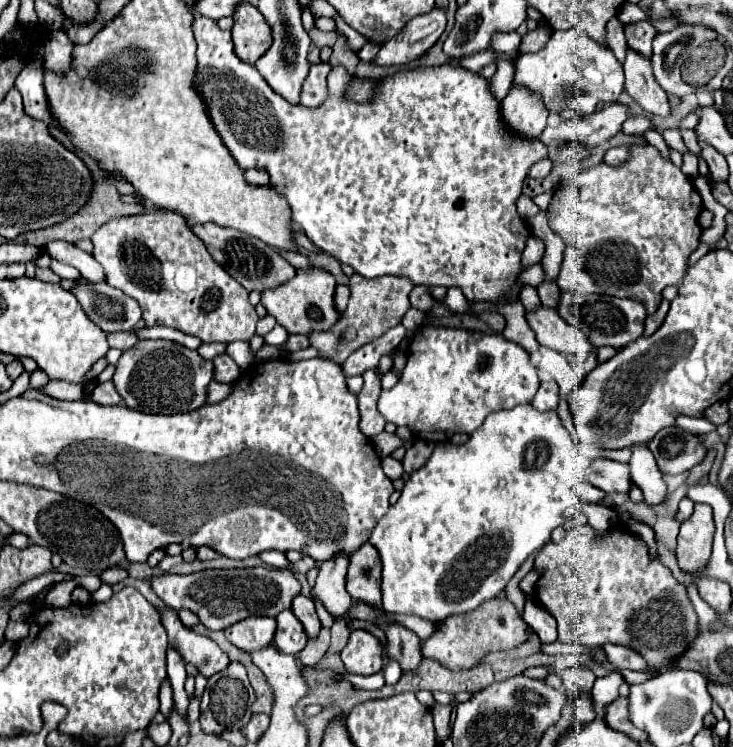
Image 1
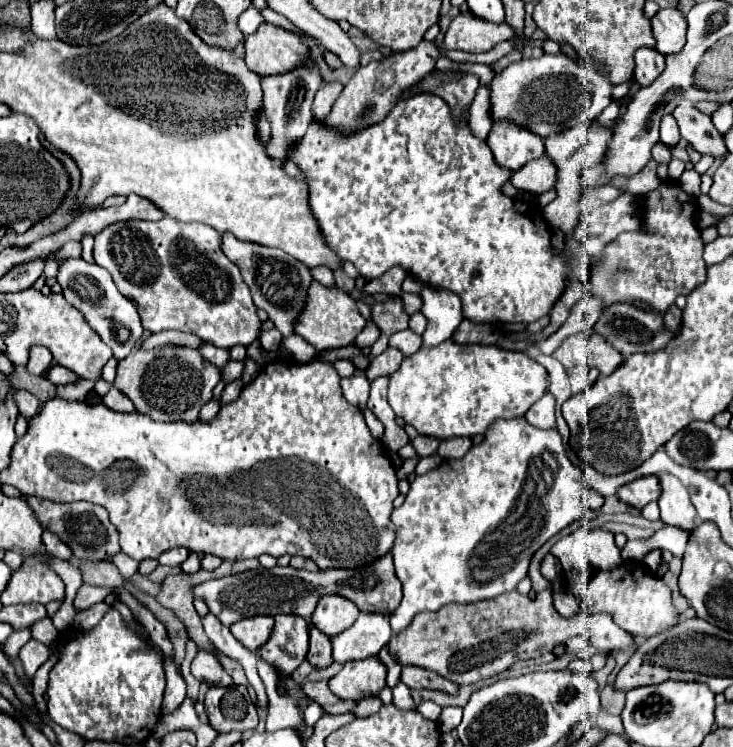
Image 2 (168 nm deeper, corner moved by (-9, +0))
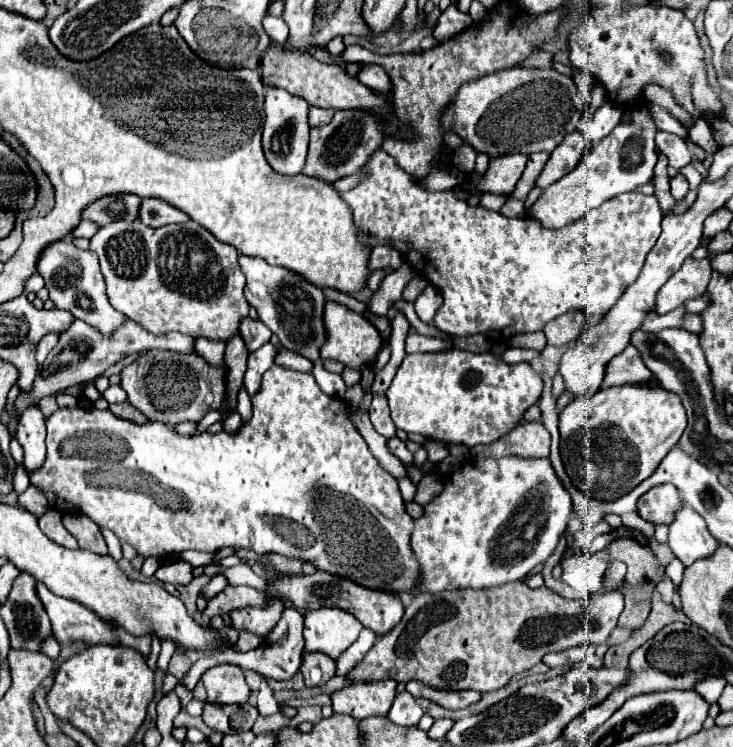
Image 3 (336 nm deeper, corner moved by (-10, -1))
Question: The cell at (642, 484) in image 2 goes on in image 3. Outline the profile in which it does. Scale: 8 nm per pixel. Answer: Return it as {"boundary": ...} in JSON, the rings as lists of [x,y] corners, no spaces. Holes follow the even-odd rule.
{"boundary":[[[660,485],[638,499],[638,513],[652,525],[670,525],[682,509],[682,499],[674,485]]]}

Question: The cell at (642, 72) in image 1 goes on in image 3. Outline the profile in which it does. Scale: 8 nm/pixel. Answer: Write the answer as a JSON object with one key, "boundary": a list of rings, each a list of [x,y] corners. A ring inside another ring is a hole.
{"boundary":[[[658,131],[656,133],[656,145],[658,145],[660,153],[668,157],[670,167],[674,167],[676,171],[680,171],[682,167],[690,165],[692,155],[690,155],[686,143],[684,143],[680,137],[676,137],[676,135],[672,135],[672,133]]]}

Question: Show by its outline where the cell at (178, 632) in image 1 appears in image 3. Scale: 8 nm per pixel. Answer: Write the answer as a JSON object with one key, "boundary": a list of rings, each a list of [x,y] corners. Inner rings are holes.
{"boundary":[[[216,665],[202,675],[204,687],[208,691],[208,703],[216,705],[244,705],[250,697],[250,687],[244,673],[236,665]]]}

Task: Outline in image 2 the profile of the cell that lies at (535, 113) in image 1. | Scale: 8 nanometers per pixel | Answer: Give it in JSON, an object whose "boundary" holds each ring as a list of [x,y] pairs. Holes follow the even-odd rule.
{"boundary":[[[495,120],[487,136],[487,144],[497,164],[511,170],[519,170],[525,162],[545,154],[543,138],[521,128],[513,120]]]}

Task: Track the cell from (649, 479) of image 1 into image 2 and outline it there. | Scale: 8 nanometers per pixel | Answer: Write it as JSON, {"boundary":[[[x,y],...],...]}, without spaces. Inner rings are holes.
{"boundary":[[[669,472],[657,474],[661,482],[661,496],[659,496],[659,508],[661,508],[661,520],[669,526],[679,526],[693,530],[697,526],[697,512],[689,500],[687,488]]]}

